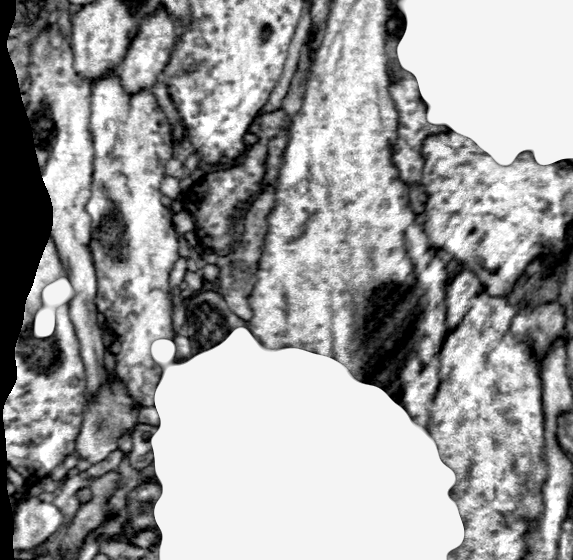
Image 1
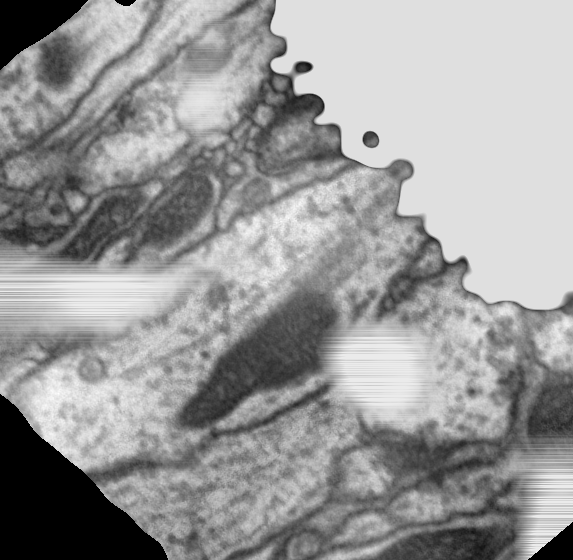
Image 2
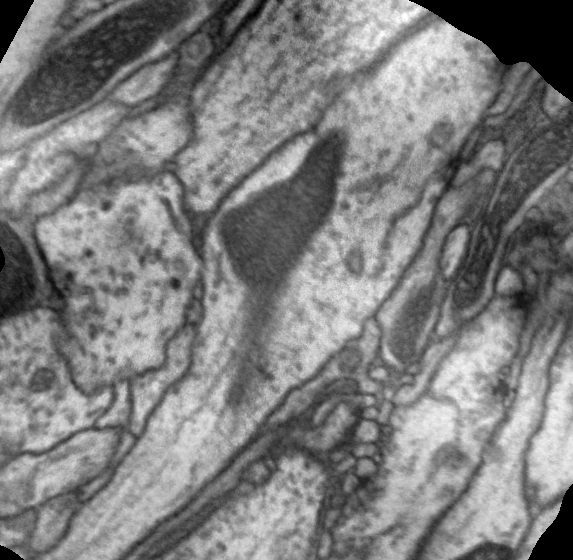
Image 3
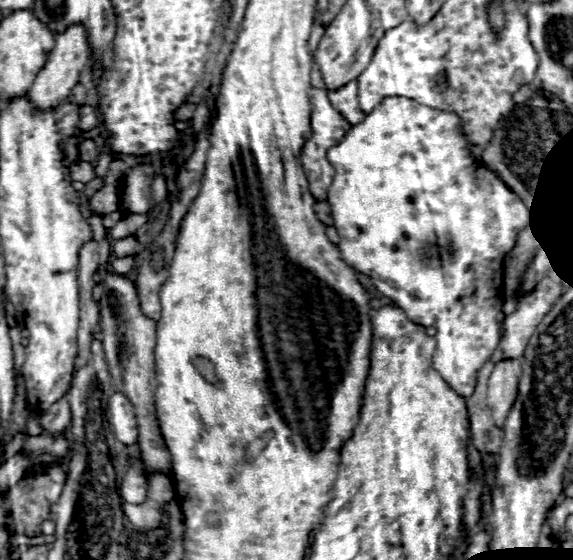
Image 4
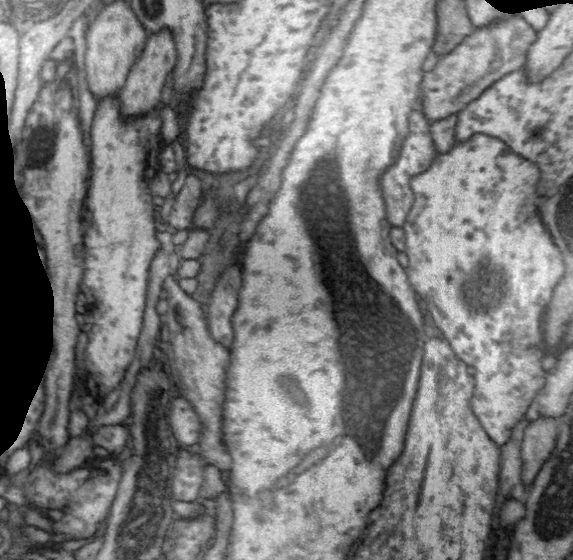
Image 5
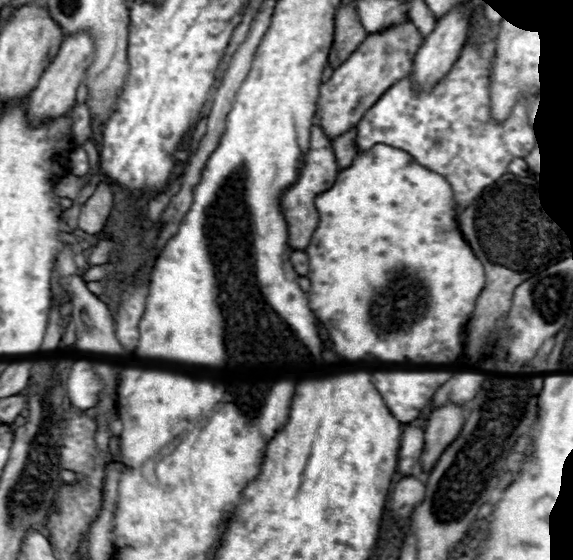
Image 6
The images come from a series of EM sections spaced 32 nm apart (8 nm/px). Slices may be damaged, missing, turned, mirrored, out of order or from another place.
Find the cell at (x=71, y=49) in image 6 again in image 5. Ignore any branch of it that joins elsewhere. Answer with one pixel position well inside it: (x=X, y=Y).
(x=143, y=91)

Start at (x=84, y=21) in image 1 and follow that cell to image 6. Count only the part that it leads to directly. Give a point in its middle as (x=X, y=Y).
(x=26, y=47)

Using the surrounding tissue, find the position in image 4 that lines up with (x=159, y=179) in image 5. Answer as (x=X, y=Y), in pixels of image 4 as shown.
(x=77, y=168)

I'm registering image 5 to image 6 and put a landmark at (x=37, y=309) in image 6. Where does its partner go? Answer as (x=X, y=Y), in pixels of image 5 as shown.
(x=134, y=306)

